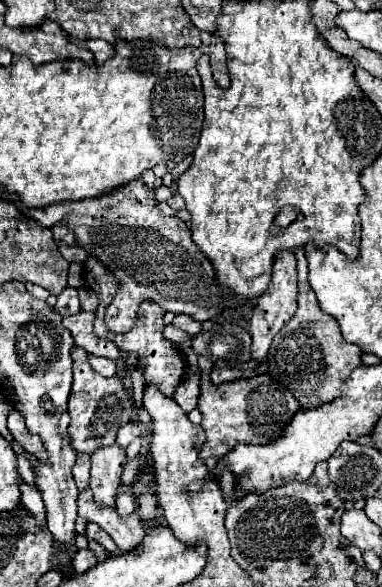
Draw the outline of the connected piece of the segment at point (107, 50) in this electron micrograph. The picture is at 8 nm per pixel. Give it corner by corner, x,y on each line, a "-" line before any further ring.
87,39
87,41
83,41
83,45
85,45
85,49
89,49
95,55
95,61
99,65
103,65
107,59
111,59
111,55
115,51
113,45
109,45
107,41
101,41
101,39

